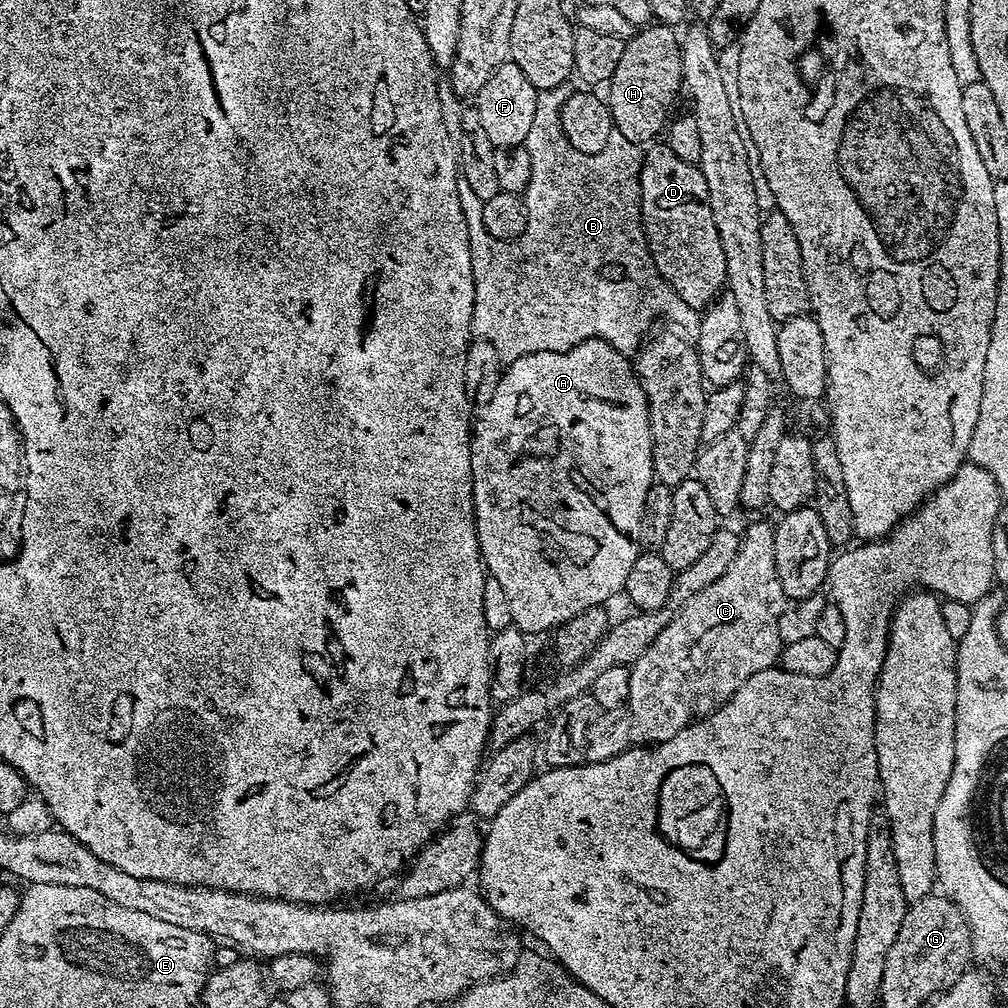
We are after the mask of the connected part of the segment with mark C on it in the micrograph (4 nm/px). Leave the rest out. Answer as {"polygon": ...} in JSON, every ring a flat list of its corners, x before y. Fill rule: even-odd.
{"polygon":[[756,524,748,533,743,533,740,549,723,574,710,582,706,590,694,594,685,604,679,605,675,609,676,613,673,611,669,615,664,629,628,668,626,721,628,739,633,745,655,746,674,738,678,730,693,720,708,716,715,708,722,707,738,690,738,686,746,682,746,678,754,678,754,674,777,663,778,644,770,623,772,592,774,596,772,528]]}

